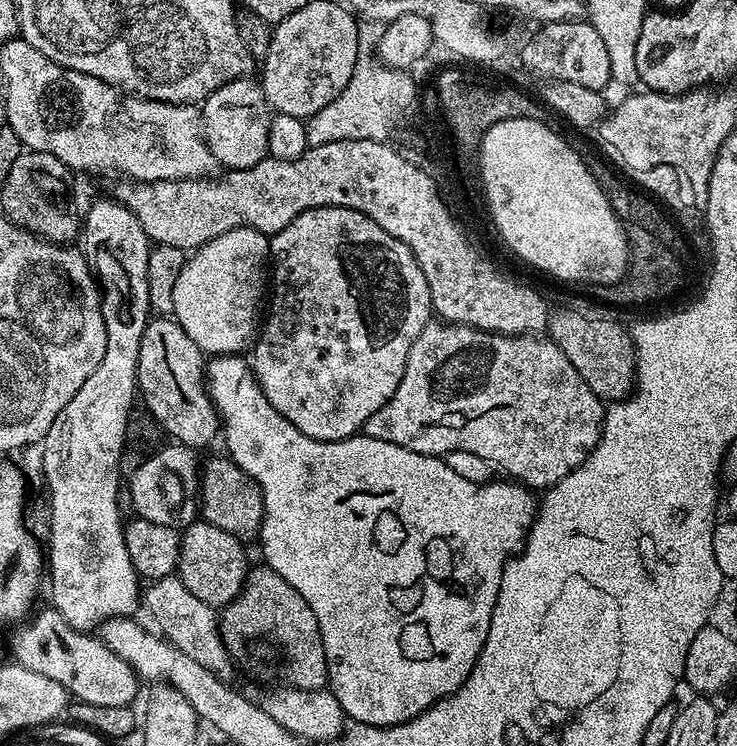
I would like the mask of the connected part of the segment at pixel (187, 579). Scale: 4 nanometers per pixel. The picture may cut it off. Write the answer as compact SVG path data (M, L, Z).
M200 518L183 529L180 538L180 566L178 575L184 588L194 594L194 598L202 598L211 608L223 609L242 590L244 579L248 576L250 561L244 553L245 545L234 534L226 534L226 530L218 530L218 526Z

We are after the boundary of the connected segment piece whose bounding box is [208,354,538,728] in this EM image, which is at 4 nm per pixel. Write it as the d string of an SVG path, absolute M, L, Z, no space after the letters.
M243 355L235 356L213 356L210 360L210 383L208 384L208 392L212 395L214 406L220 414L220 423L222 425L222 440L224 436L224 444L227 455L242 470L246 470L246 474L250 474L250 478L254 478L258 482L258 486L264 495L264 521L262 522L262 530L258 537L258 544L264 547L263 563L274 569L278 574L282 574L286 578L286 582L290 582L290 586L294 586L294 590L298 590L298 594L302 594L302 598L306 598L306 602L310 606L310 610L314 610L314 618L318 618L318 630L322 638L322 646L324 647L324 657L328 663L328 683L327 687L334 694L334 698L338 698L338 702L342 706L345 717L349 721L358 724L369 724L370 726L378 726L379 728L393 728L395 724L401 724L407 720L413 720L418 714L422 714L430 706L437 704L442 698L446 698L450 694L454 694L466 682L466 678L470 674L470 670L474 666L474 662L478 658L478 654L482 650L482 646L486 642L486 634L490 630L490 618L494 614L494 606L498 598L498 590L502 582L502 574L504 567L507 566L509 560L513 559L523 549L524 541L527 537L529 528L536 518L538 511L538 500L533 489L519 483L513 482L508 478L500 478L504 480L492 480L489 484L475 484L468 476L463 476L460 472L455 472L447 463L447 459L434 456L427 456L421 452L406 450L402 446L394 446L390 442L382 442L378 438L370 438L363 434L347 436L345 440L315 440L306 434L302 434L302 430L298 430L290 422L286 422L286 418L282 418L282 414L278 414L278 410L274 410L274 406L270 406L270 402L266 398L266 394L262 394L260 384L256 380L256 375L252 373L249 361Z

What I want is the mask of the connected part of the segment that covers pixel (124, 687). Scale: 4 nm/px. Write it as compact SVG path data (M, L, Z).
M45 606L38 612L13 631L11 659L34 674L46 674L81 704L129 707L142 685L131 666L100 638L74 630L56 608Z

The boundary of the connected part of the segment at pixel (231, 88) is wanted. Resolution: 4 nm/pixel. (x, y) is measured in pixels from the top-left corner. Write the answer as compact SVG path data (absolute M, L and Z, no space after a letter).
M244 77L228 82L210 94L200 106L204 139L219 165L236 171L250 169L267 159L269 127L273 113L265 97L263 87L252 78Z

